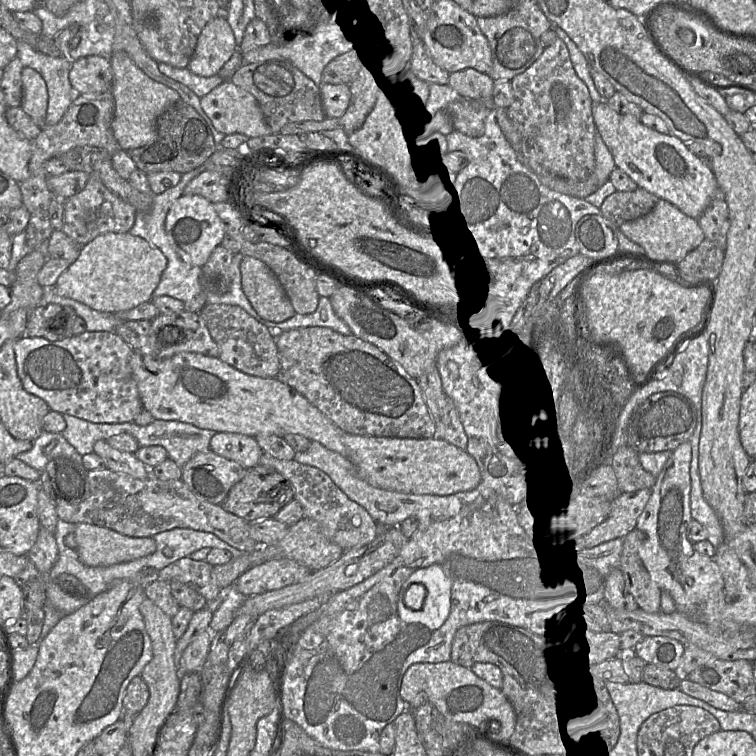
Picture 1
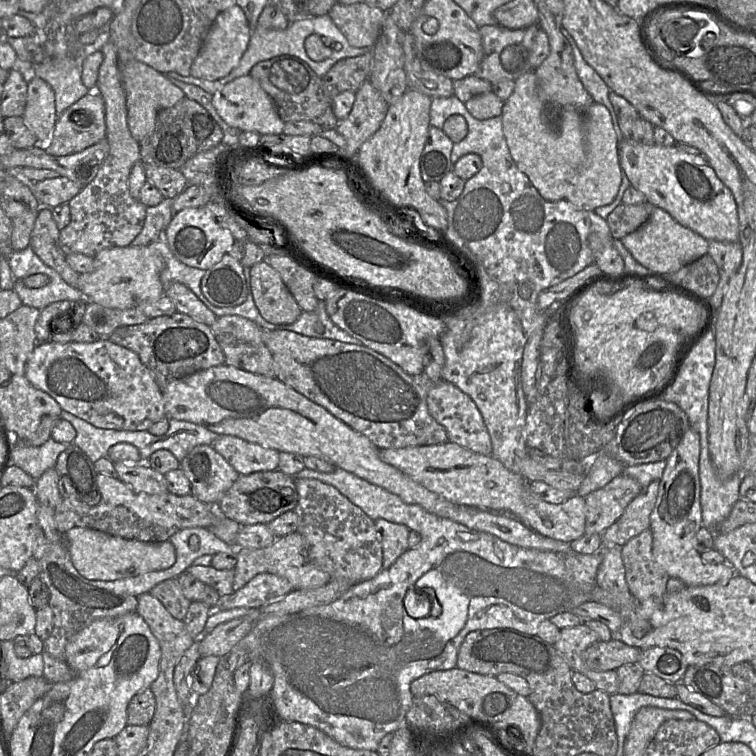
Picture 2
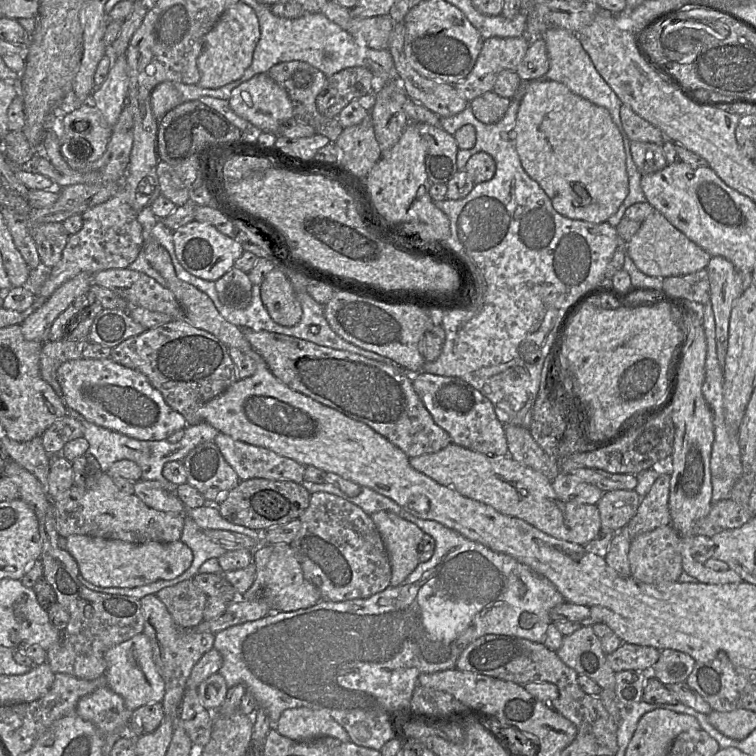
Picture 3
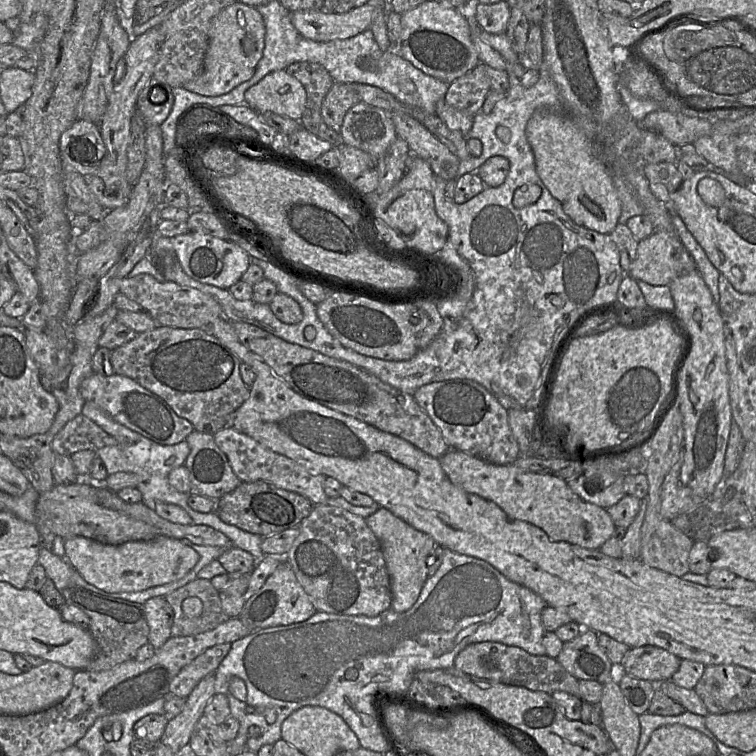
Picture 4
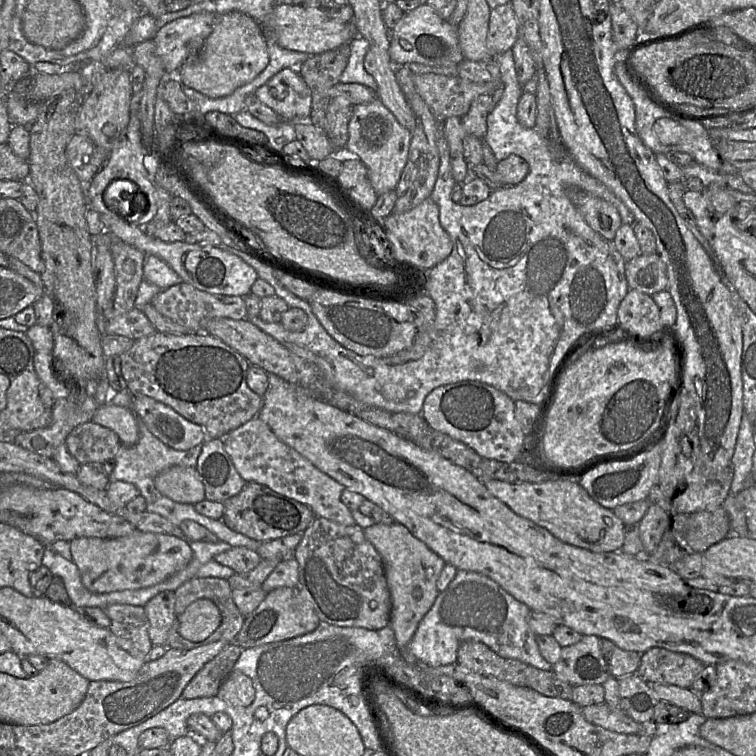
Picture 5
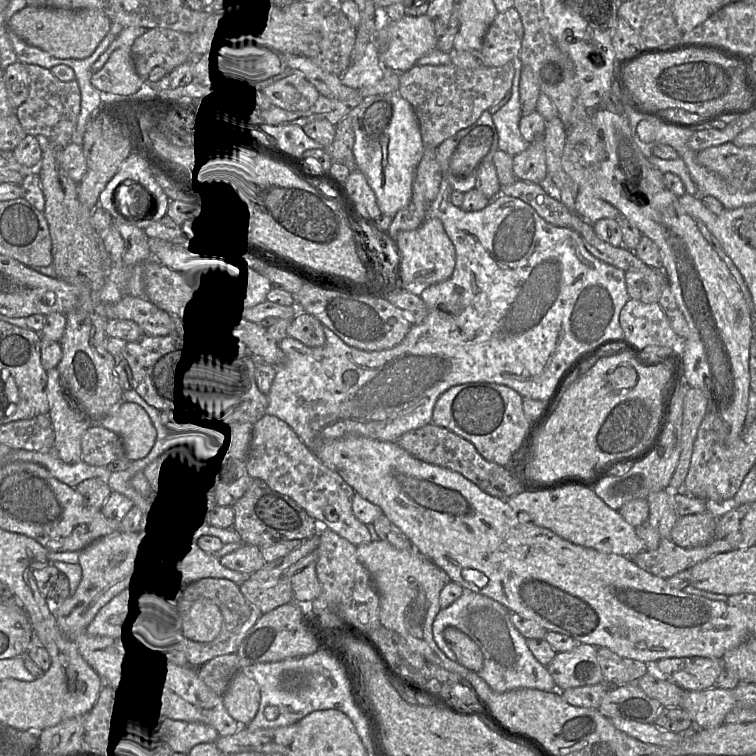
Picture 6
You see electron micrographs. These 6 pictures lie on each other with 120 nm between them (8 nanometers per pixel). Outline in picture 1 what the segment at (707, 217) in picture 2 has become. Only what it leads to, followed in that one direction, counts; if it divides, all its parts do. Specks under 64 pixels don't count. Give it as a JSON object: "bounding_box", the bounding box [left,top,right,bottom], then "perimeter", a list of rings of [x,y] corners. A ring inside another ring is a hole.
{"bounding_box":[592,102,719,219],"perimeter":[[[606,102],[592,104],[593,121],[597,133],[608,147],[615,165],[627,174],[638,187],[666,200],[677,207],[685,215],[699,219],[714,197],[717,196],[719,186],[712,169],[700,158],[691,153],[687,145],[671,134],[662,134],[643,125],[630,115],[622,115],[613,110]]]}

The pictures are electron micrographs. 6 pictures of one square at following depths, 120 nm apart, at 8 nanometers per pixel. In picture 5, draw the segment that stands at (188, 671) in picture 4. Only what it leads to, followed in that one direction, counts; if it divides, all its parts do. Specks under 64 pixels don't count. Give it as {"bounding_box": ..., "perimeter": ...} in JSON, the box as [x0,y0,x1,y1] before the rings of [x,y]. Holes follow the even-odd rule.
{"bounding_box":[182,643,243,699],"perimeter":[[[230,643],[194,676],[182,693],[182,698],[196,699],[217,696],[223,681],[234,671],[243,649]]]}

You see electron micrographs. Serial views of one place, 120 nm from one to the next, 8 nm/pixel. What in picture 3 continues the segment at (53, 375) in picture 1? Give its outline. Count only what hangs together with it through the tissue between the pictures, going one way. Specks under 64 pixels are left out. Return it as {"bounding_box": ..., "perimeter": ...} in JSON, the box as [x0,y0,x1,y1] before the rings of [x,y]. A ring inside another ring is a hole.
{"bounding_box":[57,357,188,441],"perimeter":[[[84,357],[64,362],[57,371],[65,405],[77,411],[87,421],[138,440],[160,441],[188,423],[173,410],[147,377],[137,370],[108,359]]]}

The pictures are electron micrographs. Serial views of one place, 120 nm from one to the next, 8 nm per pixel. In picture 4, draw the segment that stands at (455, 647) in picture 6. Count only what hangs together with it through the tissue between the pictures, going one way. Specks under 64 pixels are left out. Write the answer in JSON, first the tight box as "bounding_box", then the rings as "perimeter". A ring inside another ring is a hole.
{"bounding_box":[454,641,581,698],"perimeter":[[[495,641],[469,644],[455,658],[454,667],[464,673],[500,683],[526,687],[533,691],[553,693],[560,690],[581,698],[579,680],[548,655],[532,655],[524,649]]]}

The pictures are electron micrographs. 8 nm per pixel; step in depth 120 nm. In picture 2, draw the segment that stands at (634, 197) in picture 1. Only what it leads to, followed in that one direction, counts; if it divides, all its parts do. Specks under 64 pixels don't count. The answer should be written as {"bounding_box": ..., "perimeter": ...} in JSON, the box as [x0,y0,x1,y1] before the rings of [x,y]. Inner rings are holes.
{"bounding_box":[606,201,654,240],"perimeter":[[[647,201],[638,205],[619,204],[606,218],[613,239],[620,240],[643,226],[654,208]]]}

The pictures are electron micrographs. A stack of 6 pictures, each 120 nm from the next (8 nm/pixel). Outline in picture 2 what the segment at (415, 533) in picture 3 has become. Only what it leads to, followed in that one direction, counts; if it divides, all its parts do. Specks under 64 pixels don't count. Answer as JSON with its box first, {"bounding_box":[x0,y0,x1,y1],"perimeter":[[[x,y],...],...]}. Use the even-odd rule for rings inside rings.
{"bounding_box":[374,518,410,568],"perimeter":[[[379,518],[374,520],[382,545],[383,568],[390,567],[408,548],[410,529],[403,524],[389,522]]]}

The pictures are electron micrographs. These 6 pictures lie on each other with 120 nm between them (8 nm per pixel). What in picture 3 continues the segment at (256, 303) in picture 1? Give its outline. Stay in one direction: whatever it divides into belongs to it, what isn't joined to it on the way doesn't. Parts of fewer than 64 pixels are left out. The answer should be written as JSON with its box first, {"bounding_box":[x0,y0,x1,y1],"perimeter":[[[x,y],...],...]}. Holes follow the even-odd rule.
{"bounding_box":[260,267,302,327],"perimeter":[[[278,267],[270,271],[260,285],[261,299],[274,322],[293,327],[302,317],[302,307],[297,294]]]}

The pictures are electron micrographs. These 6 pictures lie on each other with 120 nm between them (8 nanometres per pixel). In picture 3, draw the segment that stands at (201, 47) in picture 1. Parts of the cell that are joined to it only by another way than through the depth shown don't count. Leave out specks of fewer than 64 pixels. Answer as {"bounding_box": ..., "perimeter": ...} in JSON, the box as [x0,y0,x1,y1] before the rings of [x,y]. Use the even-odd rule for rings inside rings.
{"bounding_box":[197,1,260,89],"perimeter":[[[239,1],[227,8],[205,35],[197,58],[200,88],[217,89],[240,79],[250,66],[260,38],[259,20],[255,10]]]}

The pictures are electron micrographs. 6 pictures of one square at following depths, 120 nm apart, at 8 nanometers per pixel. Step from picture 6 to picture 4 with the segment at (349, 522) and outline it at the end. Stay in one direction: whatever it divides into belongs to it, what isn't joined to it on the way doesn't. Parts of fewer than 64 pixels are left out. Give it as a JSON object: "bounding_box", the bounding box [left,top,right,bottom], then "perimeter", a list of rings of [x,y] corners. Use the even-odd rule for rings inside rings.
{"bounding_box":[214,426,328,505],"perimeter":[[[231,426],[225,427],[214,435],[217,446],[225,453],[228,461],[241,482],[263,480],[274,486],[296,492],[308,498],[314,505],[327,504],[328,496],[324,491],[325,475],[314,474],[292,459],[263,446],[252,437],[241,433]]]}

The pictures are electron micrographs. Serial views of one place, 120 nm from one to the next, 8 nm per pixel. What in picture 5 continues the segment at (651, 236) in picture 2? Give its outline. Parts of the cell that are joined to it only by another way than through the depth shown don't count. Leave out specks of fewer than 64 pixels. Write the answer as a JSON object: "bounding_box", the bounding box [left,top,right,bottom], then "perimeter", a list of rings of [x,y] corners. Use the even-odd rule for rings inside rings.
{"bounding_box":[625,253,668,295],"perimeter":[[[658,253],[641,254],[626,261],[625,274],[630,289],[648,295],[668,288],[666,266]]]}

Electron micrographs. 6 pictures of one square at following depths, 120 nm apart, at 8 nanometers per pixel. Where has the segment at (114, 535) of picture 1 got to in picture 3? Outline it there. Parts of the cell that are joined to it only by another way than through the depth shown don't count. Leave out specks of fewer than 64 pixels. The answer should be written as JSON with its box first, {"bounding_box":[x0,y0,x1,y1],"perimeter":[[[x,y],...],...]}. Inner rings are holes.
{"bounding_box":[66,534,193,588],"perimeter":[[[74,534],[66,538],[66,550],[76,560],[81,575],[100,587],[133,588],[158,580],[171,580],[185,572],[193,561],[192,550],[180,540],[136,544]]]}

